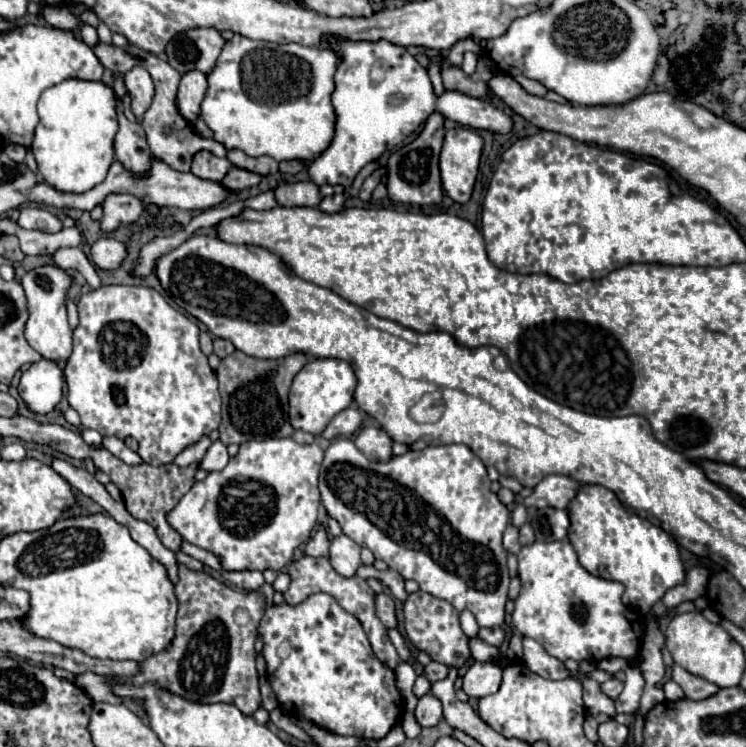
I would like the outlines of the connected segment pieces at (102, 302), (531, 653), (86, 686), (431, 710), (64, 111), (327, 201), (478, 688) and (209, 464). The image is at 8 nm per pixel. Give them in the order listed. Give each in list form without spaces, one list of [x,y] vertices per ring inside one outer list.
[[[101,286],[97,290],[83,294],[81,300],[77,302],[77,308],[79,308],[79,324],[73,330],[73,354],[65,366],[65,380],[67,380],[67,390],[69,390],[67,392],[69,406],[79,412],[83,428],[93,428],[103,436],[117,436],[121,440],[131,436],[139,442],[137,454],[143,458],[143,462],[167,464],[183,448],[197,442],[203,434],[209,434],[211,430],[215,430],[219,426],[219,422],[221,422],[221,396],[217,390],[217,376],[215,376],[213,368],[209,370],[207,356],[199,350],[199,328],[187,316],[183,316],[181,312],[171,308],[157,290],[151,290],[145,286]]]
[[[525,638],[523,640],[523,662],[525,666],[539,674],[541,678],[549,678],[549,680],[565,680],[569,678],[569,670],[565,668],[565,664],[557,658],[553,658],[551,654],[547,654],[543,650],[543,646],[539,646],[533,638]]]
[[[87,672],[87,674],[79,674],[79,676],[75,678],[75,684],[81,686],[93,702],[111,702],[111,704],[127,702],[125,698],[117,698],[117,696],[111,692],[111,688],[109,688],[109,684],[107,684],[107,676],[97,676],[97,674]]]
[[[431,692],[421,696],[415,708],[415,716],[421,726],[435,726],[443,718],[443,708],[439,698],[435,698]]]
[[[65,80],[39,98],[39,124],[31,144],[43,180],[59,192],[81,194],[103,182],[115,160],[113,138],[117,134],[115,94],[103,82]]]
[[[343,193],[327,196],[327,198],[321,200],[319,210],[323,210],[323,212],[339,212],[339,210],[343,210],[345,201],[346,197]]]
[[[473,662],[463,676],[463,690],[475,698],[495,694],[501,686],[501,674],[503,670],[495,662]]]
[[[215,440],[209,450],[205,452],[203,460],[201,460],[201,468],[213,472],[213,470],[221,470],[225,464],[229,462],[229,454],[227,454],[227,446],[221,440]]]

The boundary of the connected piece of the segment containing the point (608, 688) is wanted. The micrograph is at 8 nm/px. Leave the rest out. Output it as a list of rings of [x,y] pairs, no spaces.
[[[611,678],[609,682],[603,682],[601,686],[603,686],[603,692],[605,692],[609,698],[613,698],[613,700],[615,700],[615,698],[621,694],[621,690],[623,690],[623,682],[617,680],[617,678]]]

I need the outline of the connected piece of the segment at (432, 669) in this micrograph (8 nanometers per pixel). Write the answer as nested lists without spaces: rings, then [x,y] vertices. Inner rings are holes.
[[[431,660],[431,662],[425,666],[425,676],[427,676],[431,682],[445,680],[447,674],[449,674],[449,666],[445,666],[445,664],[441,664],[441,662]]]

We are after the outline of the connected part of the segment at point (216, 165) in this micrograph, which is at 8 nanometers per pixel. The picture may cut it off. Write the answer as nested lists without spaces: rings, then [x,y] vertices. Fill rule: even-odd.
[[[207,152],[195,154],[193,164],[191,164],[191,172],[197,178],[217,180],[217,182],[221,182],[225,178],[229,168],[231,168],[231,162],[227,162],[227,158],[215,158],[213,154],[207,154]]]

